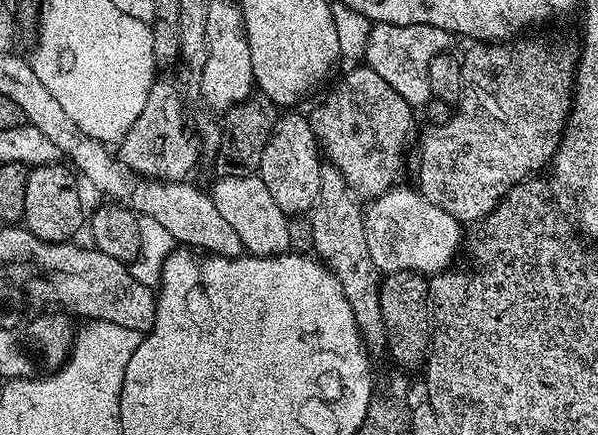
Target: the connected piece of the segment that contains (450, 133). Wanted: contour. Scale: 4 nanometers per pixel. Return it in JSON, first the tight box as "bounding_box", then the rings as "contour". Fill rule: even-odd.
{"bounding_box":[417,41,577,225],"contour":[[[482,41],[476,42],[474,45],[468,46],[471,47],[468,49],[464,55],[461,55],[461,66],[463,69],[463,88],[461,89],[461,93],[459,94],[458,103],[454,104],[453,110],[451,112],[451,120],[447,122],[445,125],[441,125],[440,127],[431,127],[427,129],[427,132],[420,134],[417,139],[417,147],[419,143],[419,183],[417,182],[417,190],[420,195],[423,196],[424,199],[429,200],[433,205],[437,205],[441,209],[445,211],[445,213],[449,213],[449,217],[453,217],[459,222],[461,225],[468,225],[467,223],[471,223],[470,225],[478,224],[480,219],[483,219],[489,212],[491,212],[494,207],[496,207],[499,203],[503,202],[504,197],[507,195],[508,189],[510,187],[515,187],[518,183],[523,182],[524,179],[530,179],[536,173],[542,172],[539,171],[543,166],[550,164],[552,160],[554,160],[556,150],[561,142],[561,136],[569,122],[569,116],[573,110],[573,88],[575,86],[575,69],[577,66],[577,55],[573,50],[570,51],[567,47],[558,47],[555,43],[519,43],[523,41],[504,41],[502,43],[485,43]]]}

